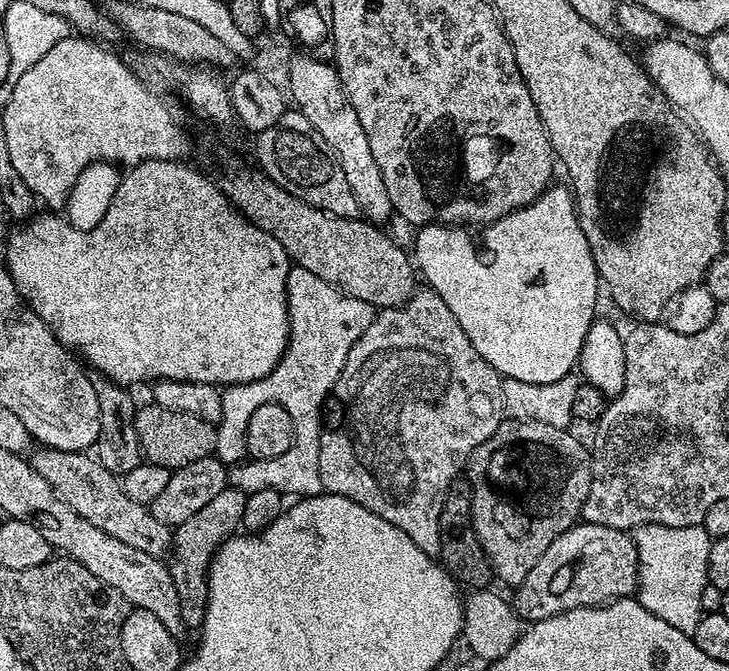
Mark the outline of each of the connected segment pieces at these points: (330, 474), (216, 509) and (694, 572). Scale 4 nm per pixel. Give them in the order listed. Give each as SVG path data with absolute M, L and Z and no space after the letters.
M428 286L421 287L419 290L413 292L407 304L401 304L398 308L382 308L377 311L376 317L370 322L370 326L366 326L366 334L362 334L362 338L358 338L358 342L354 342L354 346L346 358L346 366L342 366L342 374L338 374L338 382L334 382L332 391L328 393L328 399L324 402L322 412L320 449L318 450L318 474L322 474L324 492L332 492L335 496L350 498L350 502L358 502L358 506L366 506L366 510L370 510L374 514L386 518L386 522L398 526L398 530L402 530L402 534L406 534L406 538L410 538L410 542L414 542L414 546L418 546L418 550L422 550L427 556L433 558L439 557L440 511L442 510L442 502L444 501L446 490L450 486L450 482L457 479L465 471L472 452L478 450L478 446L482 446L482 442L486 442L486 438L490 438L490 434L494 434L494 430L498 430L498 426L505 423L505 420L504 403L502 402L502 377L500 373L494 370L494 366L490 366L490 362L486 362L486 358L482 358L482 354L478 354L478 350L474 350L474 342L470 342L470 338L466 338L466 330L462 330L462 326L458 326L458 318L454 318L450 306L446 306L446 302L442 302L440 295L437 292L433 292Z
M234 487L222 490L198 514L175 525L170 553L170 578L174 578L174 590L178 590L178 606L185 629L199 630L204 624L208 605L208 567L212 564L220 545L241 527L242 510L246 510L246 495Z
M644 524L635 529L634 539L640 567L640 604L646 606L650 614L662 618L662 622L670 622L670 626L691 634L705 611L704 588L709 587L708 559L713 537L702 526L675 528Z

